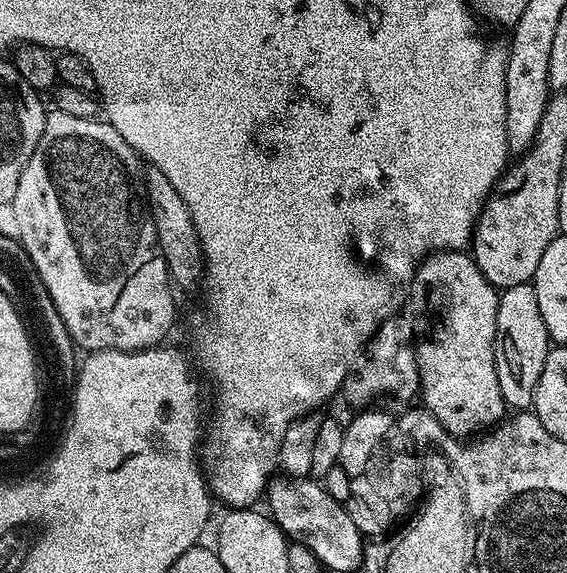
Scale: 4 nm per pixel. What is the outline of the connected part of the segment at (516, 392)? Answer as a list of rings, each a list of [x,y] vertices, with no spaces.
[[[532,282],[502,290],[497,305],[497,374],[499,391],[503,391],[503,399],[510,410],[525,411],[532,406],[535,387],[539,387],[539,375],[543,375],[543,363],[547,363],[550,348],[547,323],[543,323]]]

